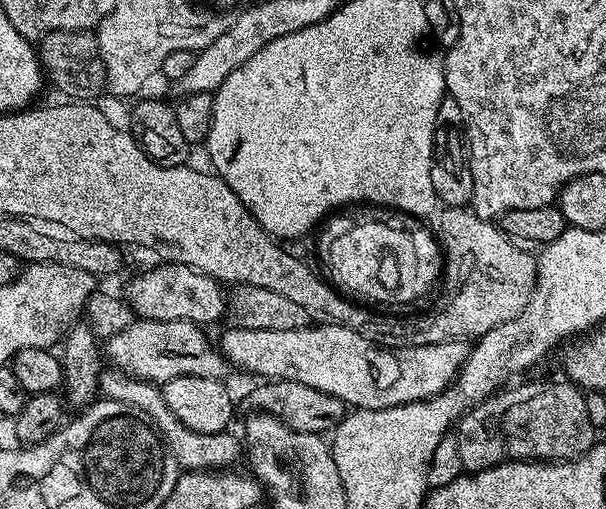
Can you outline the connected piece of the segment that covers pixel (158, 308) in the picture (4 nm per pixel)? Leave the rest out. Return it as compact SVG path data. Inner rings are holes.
M158 262L155 268L132 277L124 291L124 299L135 317L143 320L187 320L199 326L214 324L225 317L226 297L223 285L208 274L169 262Z

